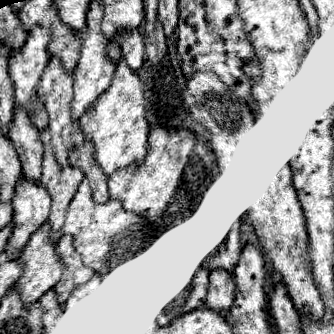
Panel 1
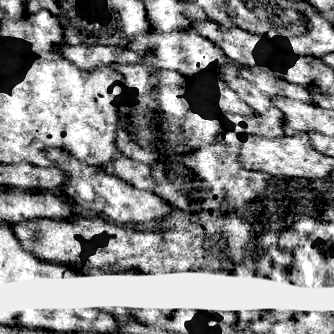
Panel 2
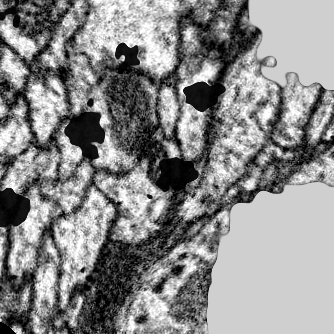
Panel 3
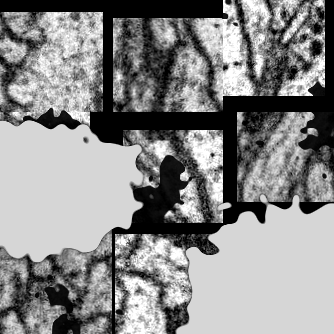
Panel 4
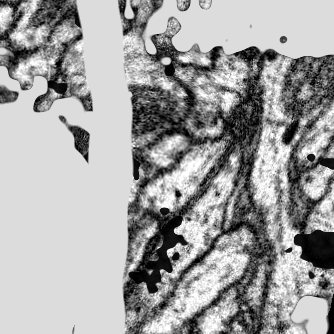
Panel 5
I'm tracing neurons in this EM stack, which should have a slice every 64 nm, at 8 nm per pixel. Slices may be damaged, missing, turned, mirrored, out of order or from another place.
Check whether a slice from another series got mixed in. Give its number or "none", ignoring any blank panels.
none

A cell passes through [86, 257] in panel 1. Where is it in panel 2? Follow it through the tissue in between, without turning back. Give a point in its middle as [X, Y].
[158, 123]

